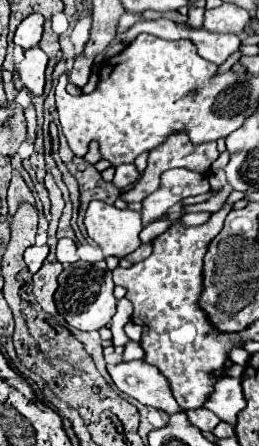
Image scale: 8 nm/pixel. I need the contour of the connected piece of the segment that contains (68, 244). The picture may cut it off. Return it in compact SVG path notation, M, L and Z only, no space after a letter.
M58 239L56 259L58 259L62 265L70 265L70 263L78 261L78 255L76 255L76 243L74 243L72 239Z

